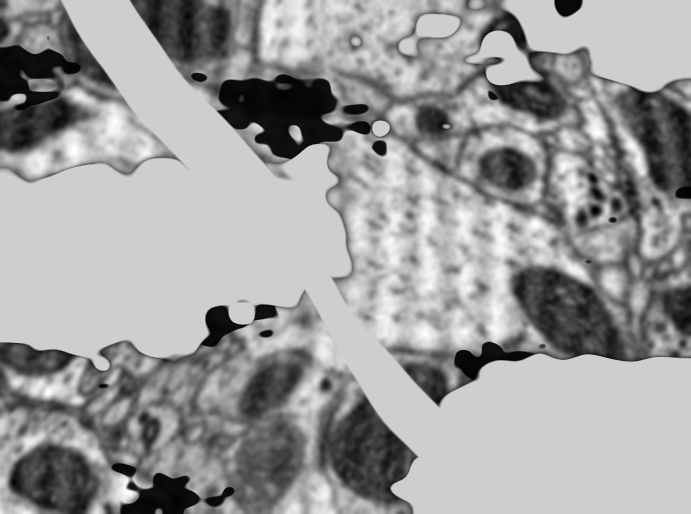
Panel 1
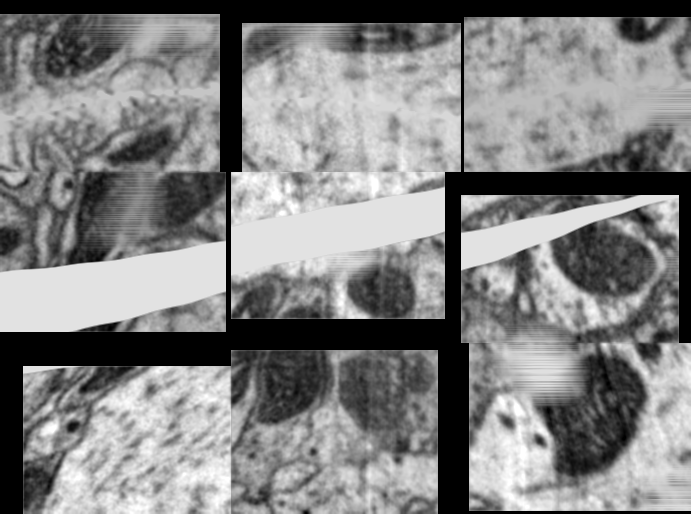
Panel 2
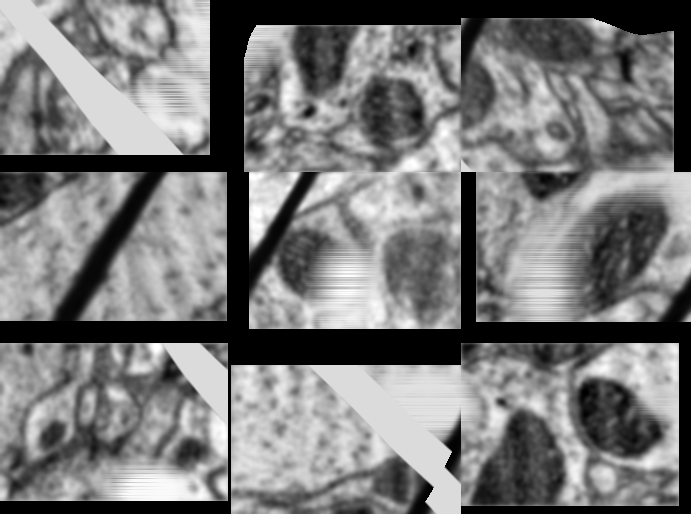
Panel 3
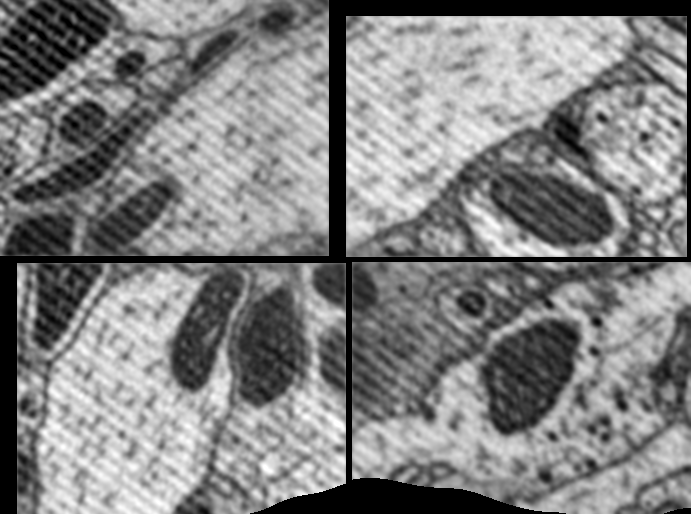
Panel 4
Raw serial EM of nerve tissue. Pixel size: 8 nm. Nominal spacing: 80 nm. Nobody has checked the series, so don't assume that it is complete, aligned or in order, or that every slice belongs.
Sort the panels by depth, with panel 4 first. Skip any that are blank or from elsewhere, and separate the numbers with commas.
4, 2, 1, 3

